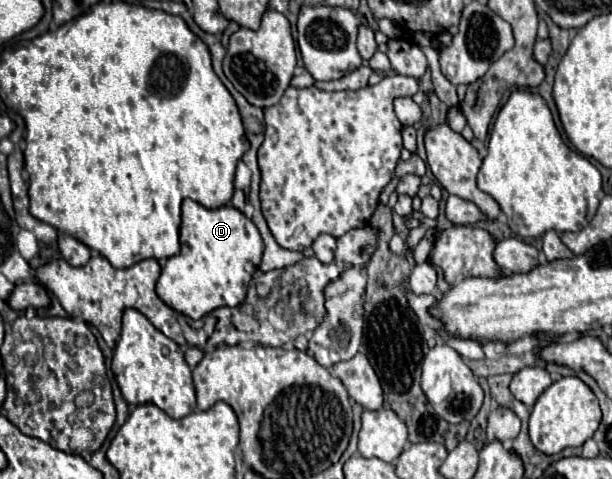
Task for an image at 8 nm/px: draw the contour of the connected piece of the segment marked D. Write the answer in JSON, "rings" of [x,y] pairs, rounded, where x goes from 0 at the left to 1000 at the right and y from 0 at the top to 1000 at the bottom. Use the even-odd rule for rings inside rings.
{"rings":[[[304,413],[297,422],[294,514],[294,530],[275,539],[255,589],[258,618],[278,643],[324,668],[359,639],[389,639],[402,622],[412,559],[418,564],[425,551],[431,514],[422,476],[392,438],[382,430],[343,438]],[[412,547],[415,555],[408,559]]]}

